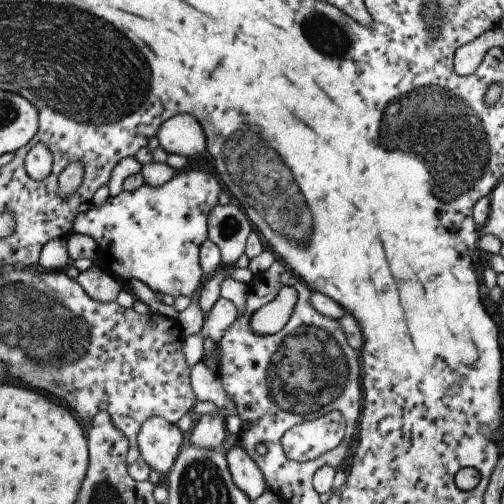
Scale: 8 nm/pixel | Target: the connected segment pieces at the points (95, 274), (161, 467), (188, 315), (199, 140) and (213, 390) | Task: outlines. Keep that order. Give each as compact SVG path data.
M93 264L89 270L79 272L77 276L77 284L85 290L85 294L91 300L97 300L101 304L111 304L117 300L119 292L125 290L125 286L113 278L111 274L103 272L97 264Z
M151 416L143 420L137 434L137 448L141 458L151 470L159 474L169 472L185 442L187 434L179 432L175 424L167 422L161 416Z
M205 240L201 246L199 246L199 264L201 264L201 270L203 270L203 282L199 286L199 290L191 296L191 304L179 312L179 316L175 318L179 322L179 326L183 328L183 338L187 336L197 336L201 332L201 326L203 326L203 320L205 320L205 314L199 310L197 306L197 298L199 298L199 292L203 288L203 284L219 270L221 266L221 252L219 248L211 242L211 240Z
M179 114L165 120L157 132L159 148L169 156L195 156L207 150L207 140L191 114Z
M201 360L191 368L191 386L195 390L195 398L203 402L213 402L219 408L221 416L231 416L235 412L235 404L225 396L219 376Z

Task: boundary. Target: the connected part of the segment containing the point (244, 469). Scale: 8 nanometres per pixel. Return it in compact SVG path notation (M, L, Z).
M231 446L223 456L227 460L227 468L231 472L235 486L241 492L245 492L251 498L251 502L255 502L263 492L267 492L265 478L257 468L257 464L247 456L245 448Z

